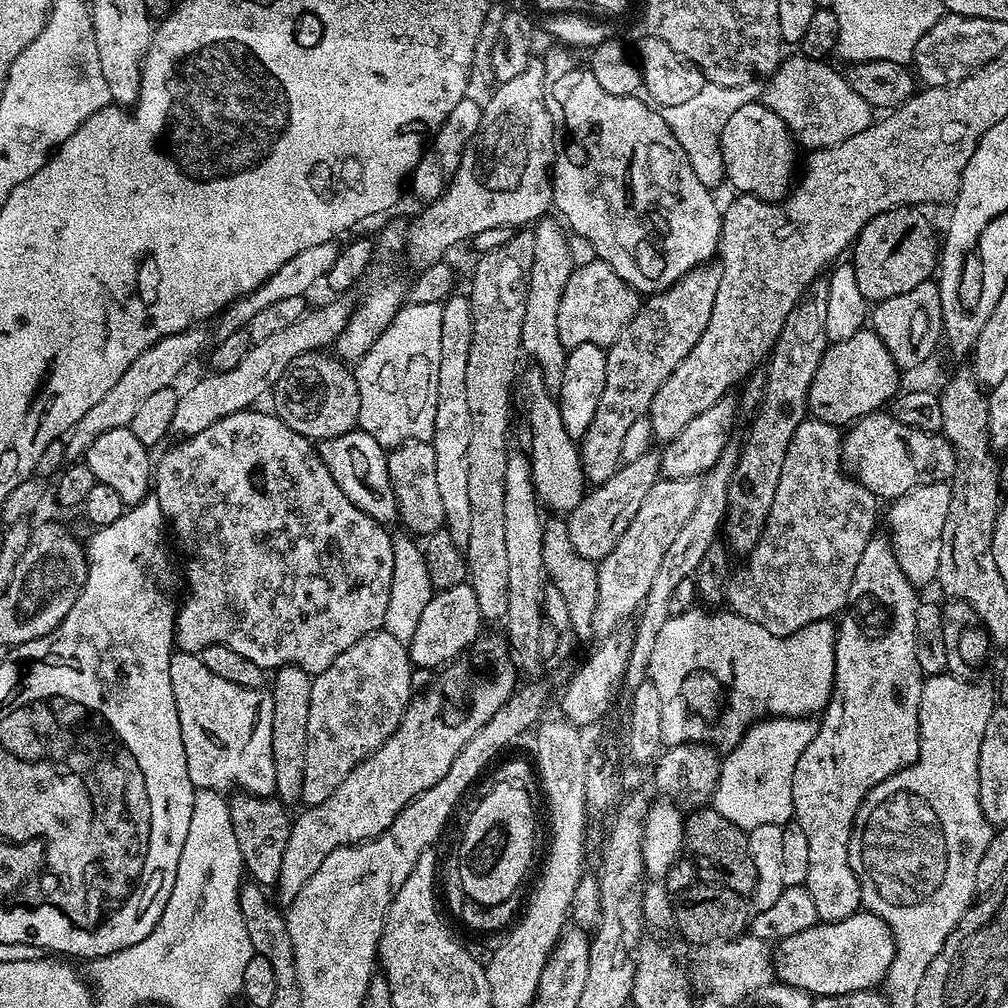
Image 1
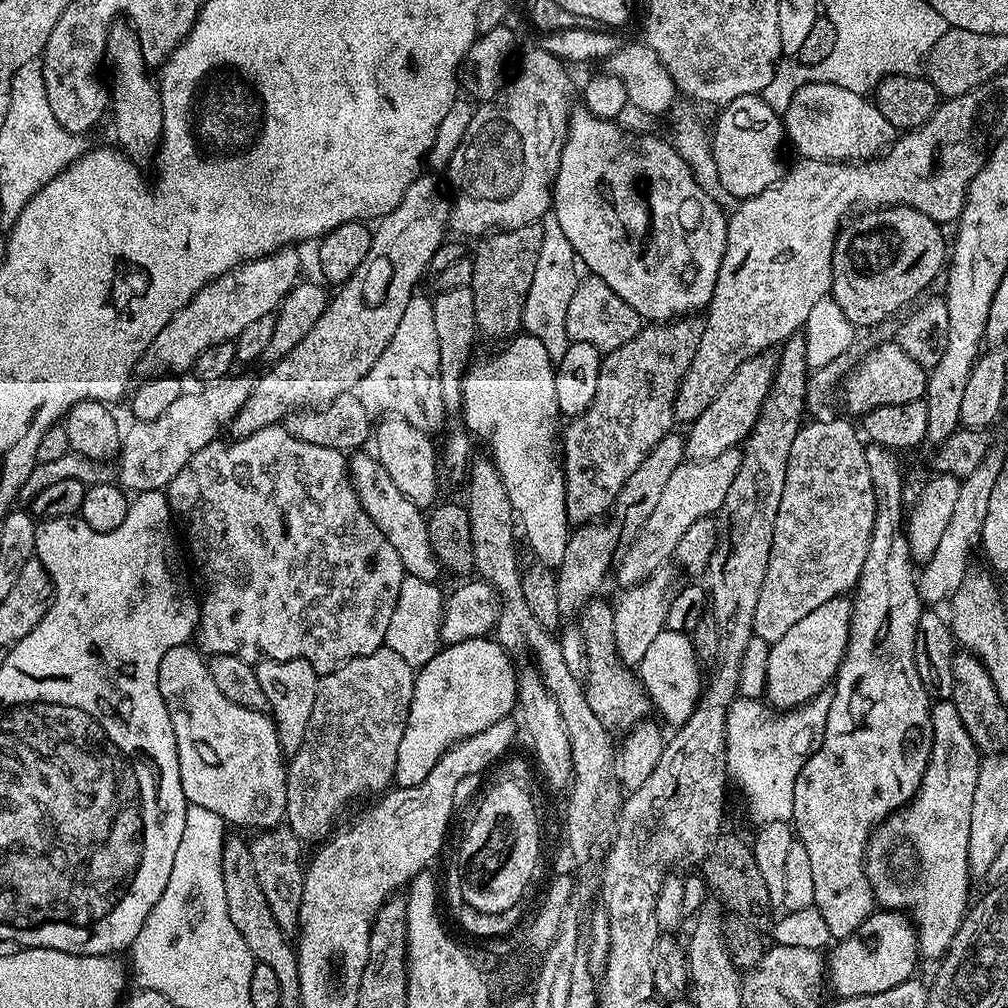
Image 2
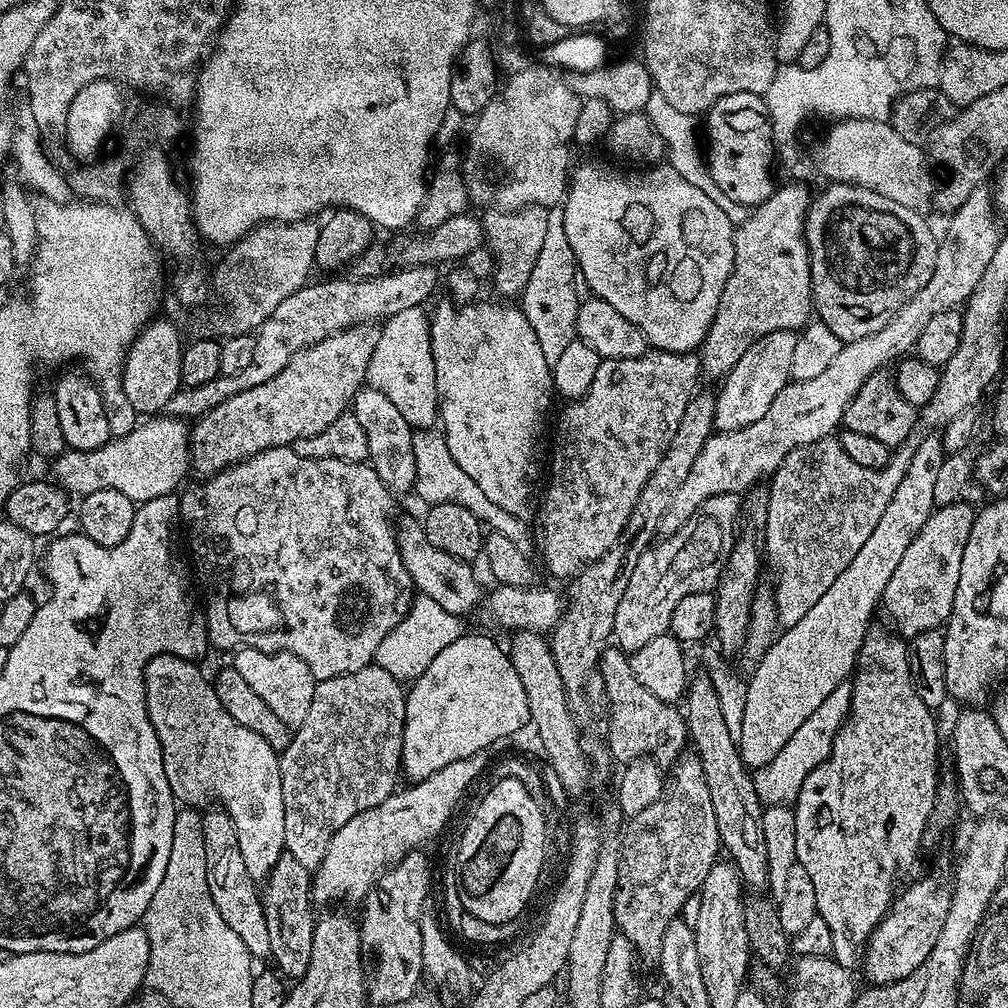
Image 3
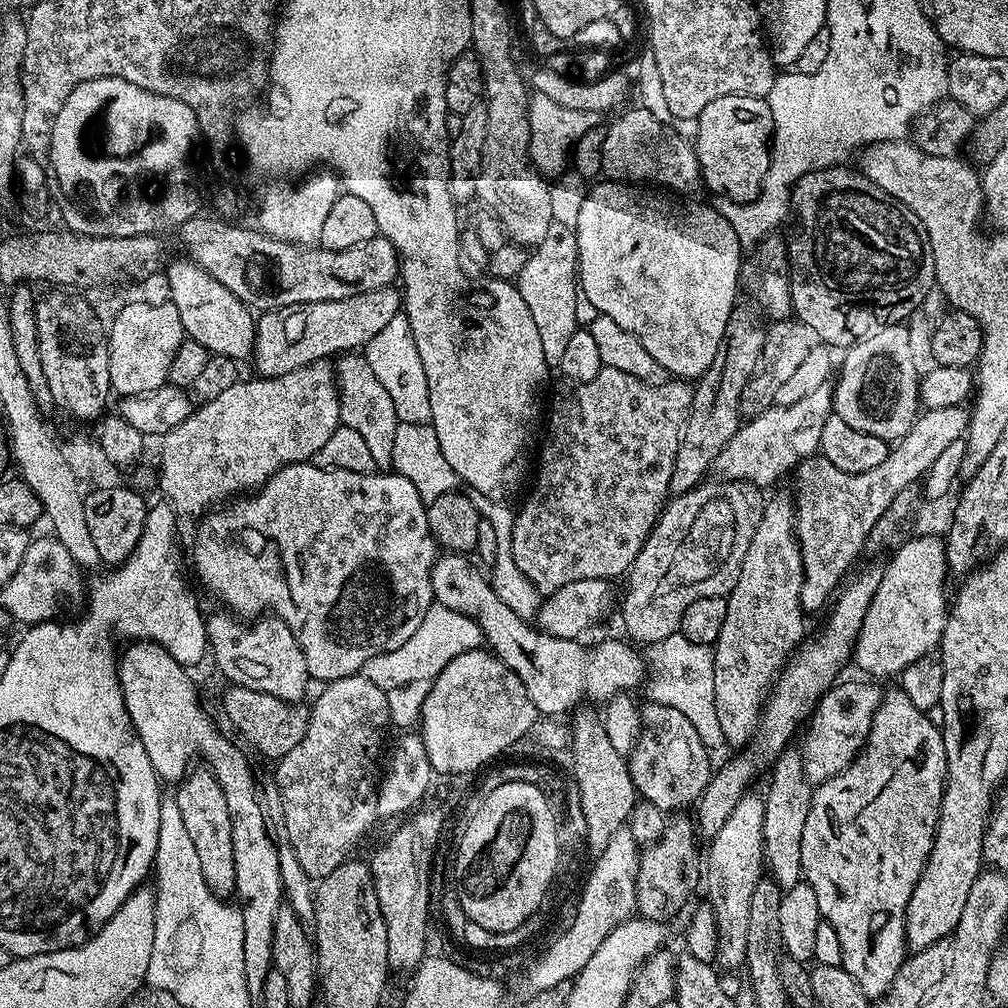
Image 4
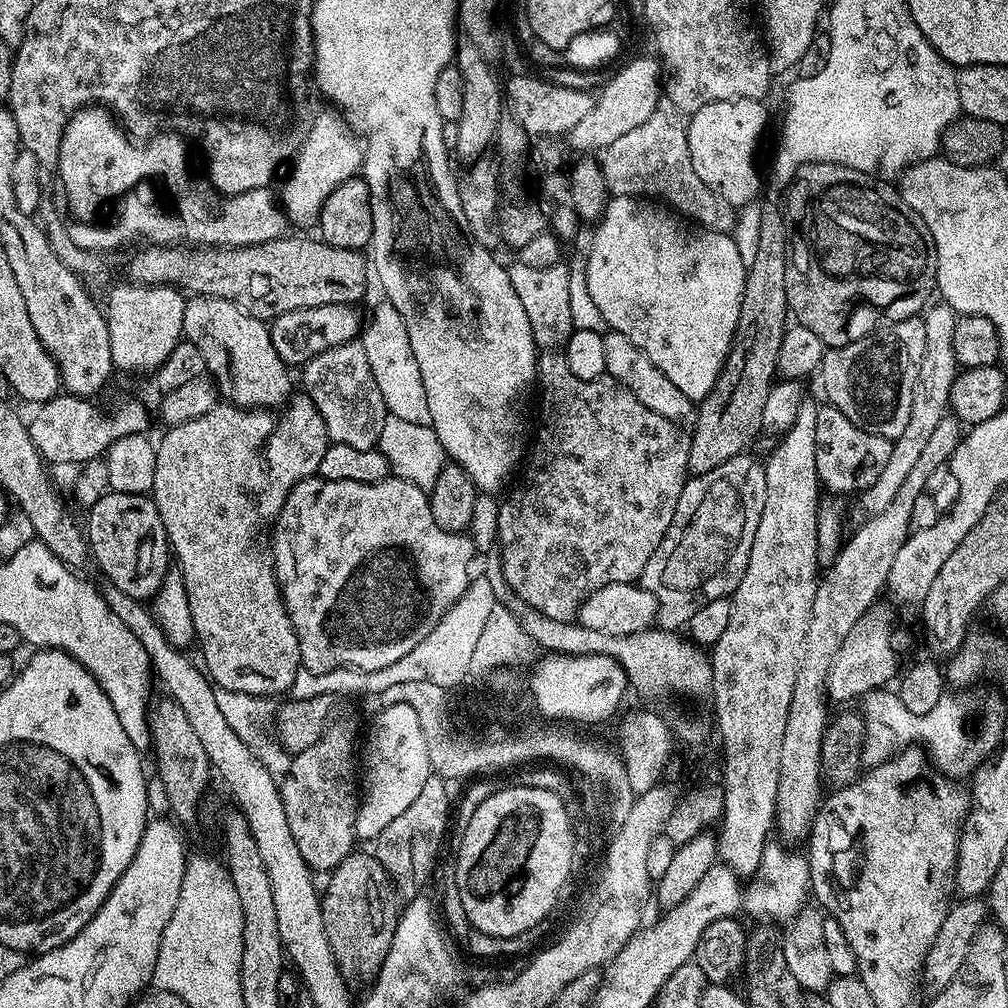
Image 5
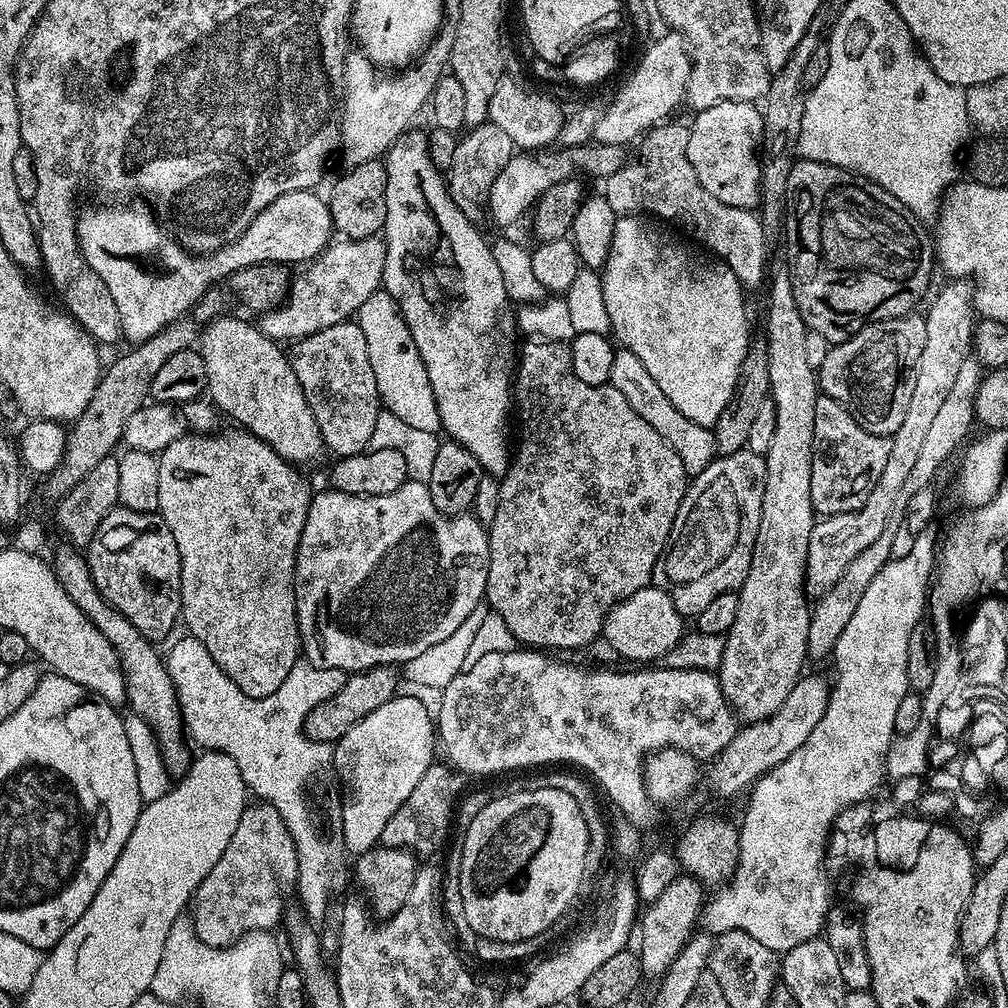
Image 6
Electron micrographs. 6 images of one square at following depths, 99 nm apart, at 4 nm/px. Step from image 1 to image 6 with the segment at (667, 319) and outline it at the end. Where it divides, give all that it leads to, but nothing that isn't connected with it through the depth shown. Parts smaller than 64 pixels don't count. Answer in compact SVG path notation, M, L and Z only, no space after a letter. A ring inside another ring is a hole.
M542 340L528 342L518 352L518 363L514 368L512 395L515 407L520 408L520 420L524 423L524 445L520 453L511 457L508 473L499 481L498 510L491 525L486 528L488 534L488 577L486 578L486 604L493 613L501 616L510 632L521 645L532 650L552 650L548 648L581 648L587 649L596 639L602 636L604 620L608 611L620 604L630 594L649 587L652 584L652 571L658 558L668 547L668 538L672 534L672 523L678 514L678 506L690 483L690 474L682 466L682 458L667 442L645 422L634 414L626 398L618 394L609 383L590 386L574 374L568 344L559 344Z

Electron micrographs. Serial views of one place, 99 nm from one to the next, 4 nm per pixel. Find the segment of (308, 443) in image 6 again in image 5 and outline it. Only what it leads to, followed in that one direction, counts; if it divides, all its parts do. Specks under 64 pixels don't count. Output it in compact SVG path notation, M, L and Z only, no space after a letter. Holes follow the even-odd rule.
M193 295L184 306L184 336L202 350L207 375L227 403L240 408L276 410L293 395L292 376L288 373L291 371L274 348L271 327L234 302Z

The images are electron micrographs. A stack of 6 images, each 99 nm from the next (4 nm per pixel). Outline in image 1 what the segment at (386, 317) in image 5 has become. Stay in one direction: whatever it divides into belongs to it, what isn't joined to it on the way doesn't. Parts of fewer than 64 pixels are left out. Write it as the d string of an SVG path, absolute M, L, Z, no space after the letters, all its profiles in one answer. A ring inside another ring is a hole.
M434 302L405 303L382 330L378 342L358 361L354 371L360 395L360 422L358 428L368 432L384 449L399 448L409 440L431 441L434 434L438 405L438 370L441 357L441 329L443 304Z

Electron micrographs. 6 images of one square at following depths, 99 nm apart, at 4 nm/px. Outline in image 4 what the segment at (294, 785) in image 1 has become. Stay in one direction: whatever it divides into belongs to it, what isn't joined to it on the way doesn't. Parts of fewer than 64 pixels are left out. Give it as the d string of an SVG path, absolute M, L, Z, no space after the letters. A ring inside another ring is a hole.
M227 610L219 611L206 620L210 660L216 663L217 670L235 686L274 694L274 698L282 698L287 704L301 703L308 692L310 677L306 670L306 658L286 622L268 614L245 627L248 629L240 636L241 621Z

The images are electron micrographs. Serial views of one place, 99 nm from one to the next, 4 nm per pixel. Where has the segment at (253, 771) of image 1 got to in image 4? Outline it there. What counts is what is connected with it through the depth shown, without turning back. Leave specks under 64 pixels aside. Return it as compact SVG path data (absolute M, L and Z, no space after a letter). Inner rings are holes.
M137 640L127 647L118 656L122 694L130 722L136 728L156 775L164 782L179 782L194 762L200 761L212 769L222 794L226 794L234 838L234 896L235 899L240 899L238 907L244 931L242 960L246 962L246 986L254 998L263 997L266 974L270 974L273 968L274 918L278 918L278 910L282 907L285 894L278 866L280 849L277 841L268 837L268 824L264 821L266 808L258 795L258 784L256 788L256 780L252 777L249 753L239 743L231 744L216 729L215 722L200 705L195 682L184 673L184 668L180 665L183 663L177 657L153 640Z

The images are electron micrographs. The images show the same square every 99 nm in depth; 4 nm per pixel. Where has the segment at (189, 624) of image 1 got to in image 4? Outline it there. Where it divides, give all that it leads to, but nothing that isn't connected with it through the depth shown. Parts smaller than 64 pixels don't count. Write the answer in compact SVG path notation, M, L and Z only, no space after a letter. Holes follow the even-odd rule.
M311 462L287 464L284 468L279 468L266 483L260 485L258 490L243 498L233 499L227 506L205 515L199 524L200 533L196 536L196 549L193 550L192 556L190 552L190 560L191 563L192 560L196 563L196 572L200 575L201 582L224 603L221 605L227 611L241 621L255 621L265 610L271 610L276 619L286 622L286 626L294 634L306 658L306 670L313 681L327 682L355 676L370 658L383 652L398 650L398 646L402 646L402 642L406 642L410 634L418 630L422 618L426 618L426 610L434 603L430 570L438 555L438 545L430 534L426 503L415 490L413 483L399 474L385 474L380 470L374 472L334 470L320 468Z

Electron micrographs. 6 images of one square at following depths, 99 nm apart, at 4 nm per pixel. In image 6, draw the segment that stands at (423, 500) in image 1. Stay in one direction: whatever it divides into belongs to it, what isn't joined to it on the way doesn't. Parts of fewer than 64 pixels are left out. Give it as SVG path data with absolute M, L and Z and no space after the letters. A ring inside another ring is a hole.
M345 322L318 330L295 341L291 348L292 369L298 374L302 394L306 394L306 402L318 422L325 449L336 458L369 451L368 444L382 405L359 323Z

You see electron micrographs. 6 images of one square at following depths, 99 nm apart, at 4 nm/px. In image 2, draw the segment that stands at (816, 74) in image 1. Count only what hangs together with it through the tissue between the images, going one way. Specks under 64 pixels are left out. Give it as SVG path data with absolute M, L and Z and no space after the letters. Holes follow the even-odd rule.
M813 80L810 84L803 84L794 94L794 98L790 102L790 106L782 114L782 123L787 139L792 140L794 147L800 151L799 155L806 160L839 160L841 162L867 162L877 155L881 150L887 149L894 139L894 129L890 122L886 122L886 118L882 118L882 114L875 106L875 103L867 95L855 92L854 90L846 90L837 84L830 82L822 82L821 80Z

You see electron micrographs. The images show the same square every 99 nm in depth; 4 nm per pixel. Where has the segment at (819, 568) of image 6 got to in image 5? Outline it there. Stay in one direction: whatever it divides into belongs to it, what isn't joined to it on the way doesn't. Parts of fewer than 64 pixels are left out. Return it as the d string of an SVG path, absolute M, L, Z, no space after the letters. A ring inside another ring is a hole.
M933 303L922 316L926 326L926 350L922 354L918 382L914 382L914 398L910 398L910 419L906 421L902 434L898 434L898 438L892 441L890 462L882 466L882 474L878 474L878 478L858 496L861 506L868 514L881 512L886 510L886 506L890 506L894 494L898 494L902 482L906 482L910 470L918 463L918 458L922 455L922 449L925 448L926 441L930 439L930 434L934 434L938 422L942 422L942 418L949 411L948 398L958 375L958 365L954 354L954 328L958 314L949 304L936 303Z

